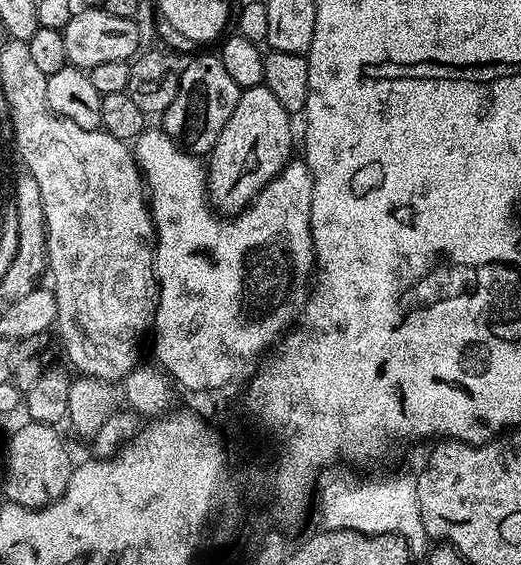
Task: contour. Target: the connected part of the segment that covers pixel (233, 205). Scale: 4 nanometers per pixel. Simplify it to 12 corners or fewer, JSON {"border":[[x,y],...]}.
{"border":[[242,89],[207,155],[209,204],[240,214],[294,157],[291,116]]}

